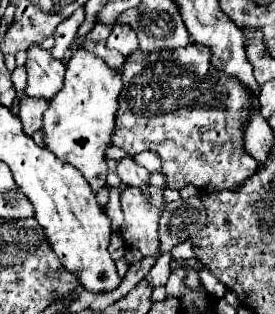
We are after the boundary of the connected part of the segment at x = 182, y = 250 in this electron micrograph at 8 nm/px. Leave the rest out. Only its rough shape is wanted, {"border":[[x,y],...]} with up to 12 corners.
{"border":[[184,241],[170,251],[173,260],[192,259],[192,241]]}

